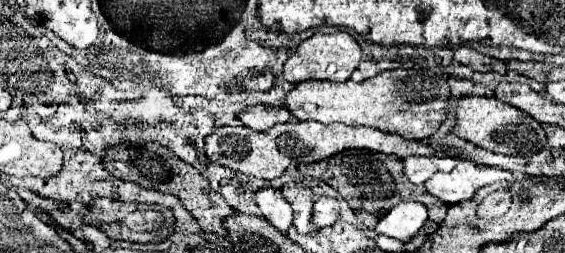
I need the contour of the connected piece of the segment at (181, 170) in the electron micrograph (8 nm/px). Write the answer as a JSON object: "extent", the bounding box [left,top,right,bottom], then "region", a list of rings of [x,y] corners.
{"extent":[101,141,235,235],"region":[[[147,141],[143,145],[119,143],[119,145],[105,149],[101,163],[117,179],[133,181],[133,183],[137,183],[145,189],[155,189],[155,191],[161,191],[161,193],[175,195],[183,203],[183,207],[187,207],[187,211],[197,219],[197,223],[203,231],[217,233],[217,235],[227,233],[223,229],[223,219],[229,217],[235,209],[231,209],[225,203],[225,199],[209,187],[209,181],[195,167],[181,161],[171,149],[167,149],[167,147],[163,147],[155,141]]]}

